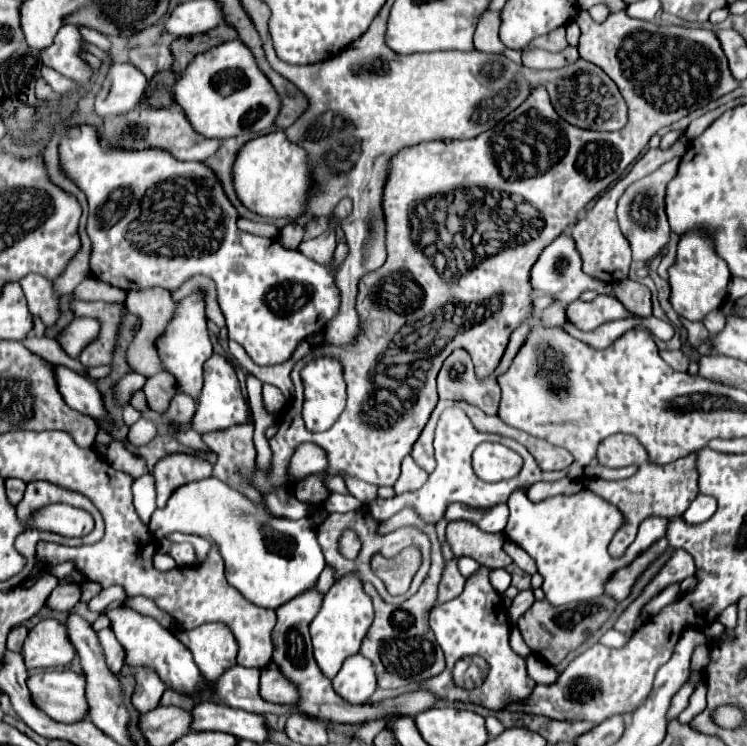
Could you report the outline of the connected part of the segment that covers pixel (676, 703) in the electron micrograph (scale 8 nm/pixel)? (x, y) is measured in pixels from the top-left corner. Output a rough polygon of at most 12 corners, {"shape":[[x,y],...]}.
{"shape":[[685,684],[675,696],[667,718],[673,720],[687,708],[693,684]]}

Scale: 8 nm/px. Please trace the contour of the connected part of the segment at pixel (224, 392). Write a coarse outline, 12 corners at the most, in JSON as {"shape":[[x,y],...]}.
{"shape":[[213,354],[191,428],[199,434],[249,422],[233,366]]}

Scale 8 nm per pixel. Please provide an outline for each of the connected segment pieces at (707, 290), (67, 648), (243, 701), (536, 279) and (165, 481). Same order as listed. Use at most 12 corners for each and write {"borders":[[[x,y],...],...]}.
{"borders":[[[701,230],[681,236],[671,304],[703,320],[727,298],[731,272]],[[53,618],[29,630],[21,656],[29,670],[71,662],[65,624]],[[229,668],[203,700],[277,716],[301,712],[259,696],[259,668]],[[565,232],[543,248],[531,288],[545,292],[547,326],[565,324],[565,308],[583,290],[613,294],[613,286],[581,270]],[[169,454],[155,466],[157,506],[181,484],[203,480],[211,464]]]}

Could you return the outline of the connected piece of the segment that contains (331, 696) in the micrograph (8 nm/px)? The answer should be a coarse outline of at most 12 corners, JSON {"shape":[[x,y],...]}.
{"shape":[[313,588],[275,610],[273,662],[307,714],[339,724],[419,714],[443,704],[407,692],[379,704],[345,702],[313,660]]}

